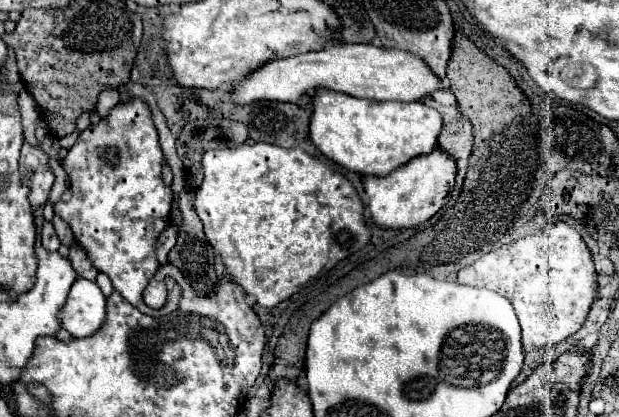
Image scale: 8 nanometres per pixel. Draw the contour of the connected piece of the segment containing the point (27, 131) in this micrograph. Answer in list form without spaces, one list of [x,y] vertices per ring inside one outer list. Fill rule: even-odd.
[[[22,90],[20,92],[20,98],[18,98],[18,104],[20,104],[20,112],[22,112],[22,124],[24,124],[24,138],[28,144],[34,144],[38,146],[38,140],[34,136],[34,126],[36,126],[36,120],[40,118],[40,112],[38,112],[38,106],[34,102],[34,98]]]

